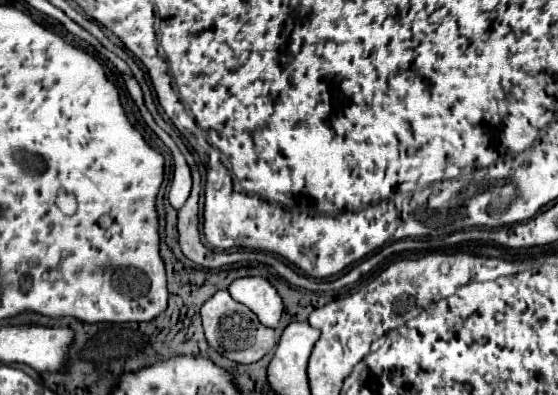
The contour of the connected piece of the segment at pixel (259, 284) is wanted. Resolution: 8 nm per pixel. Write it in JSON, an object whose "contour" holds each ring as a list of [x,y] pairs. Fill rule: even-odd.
{"contour":[[[246,276],[238,278],[230,284],[230,294],[236,298],[236,302],[248,306],[264,326],[276,328],[278,320],[282,316],[284,304],[278,296],[276,288],[270,284],[270,280],[262,276]]]}

